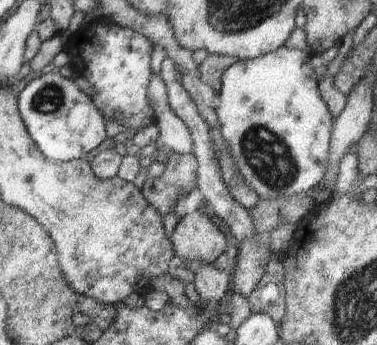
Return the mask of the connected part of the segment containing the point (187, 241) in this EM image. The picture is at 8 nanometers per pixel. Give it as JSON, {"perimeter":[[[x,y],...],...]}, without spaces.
{"perimeter":[[[197,210],[179,220],[171,237],[175,257],[180,261],[199,264],[215,262],[227,249],[223,232],[206,213]]]}

